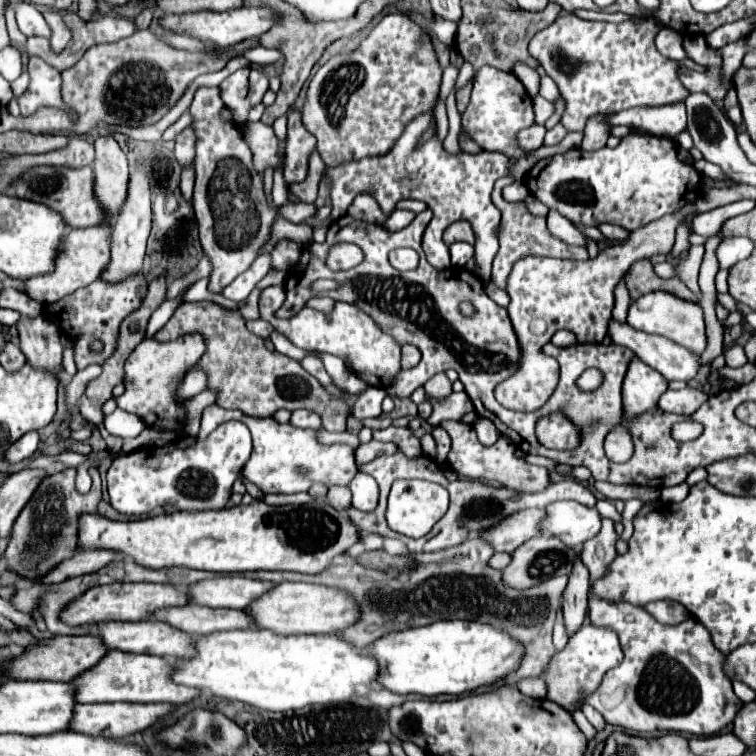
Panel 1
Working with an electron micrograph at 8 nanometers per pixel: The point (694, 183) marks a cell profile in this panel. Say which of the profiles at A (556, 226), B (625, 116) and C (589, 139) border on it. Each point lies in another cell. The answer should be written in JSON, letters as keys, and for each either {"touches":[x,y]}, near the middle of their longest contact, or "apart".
{"A":{"touches":[562,215]},"B":{"touches":[662,136]},"C":{"touches":[594,150]}}

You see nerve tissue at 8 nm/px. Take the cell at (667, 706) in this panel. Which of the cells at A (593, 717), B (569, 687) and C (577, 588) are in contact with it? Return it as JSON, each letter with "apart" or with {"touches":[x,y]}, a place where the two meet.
{"A":{"touches":[596,710]},"B":{"touches":[612,667]},"C":{"touches":[587,600]}}

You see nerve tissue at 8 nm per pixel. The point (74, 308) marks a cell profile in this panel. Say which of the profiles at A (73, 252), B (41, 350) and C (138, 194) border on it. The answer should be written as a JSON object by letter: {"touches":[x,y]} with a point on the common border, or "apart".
{"A":{"touches":[72,292]},"B":{"touches":[52,322]},"C":{"touches":[113,282]}}

